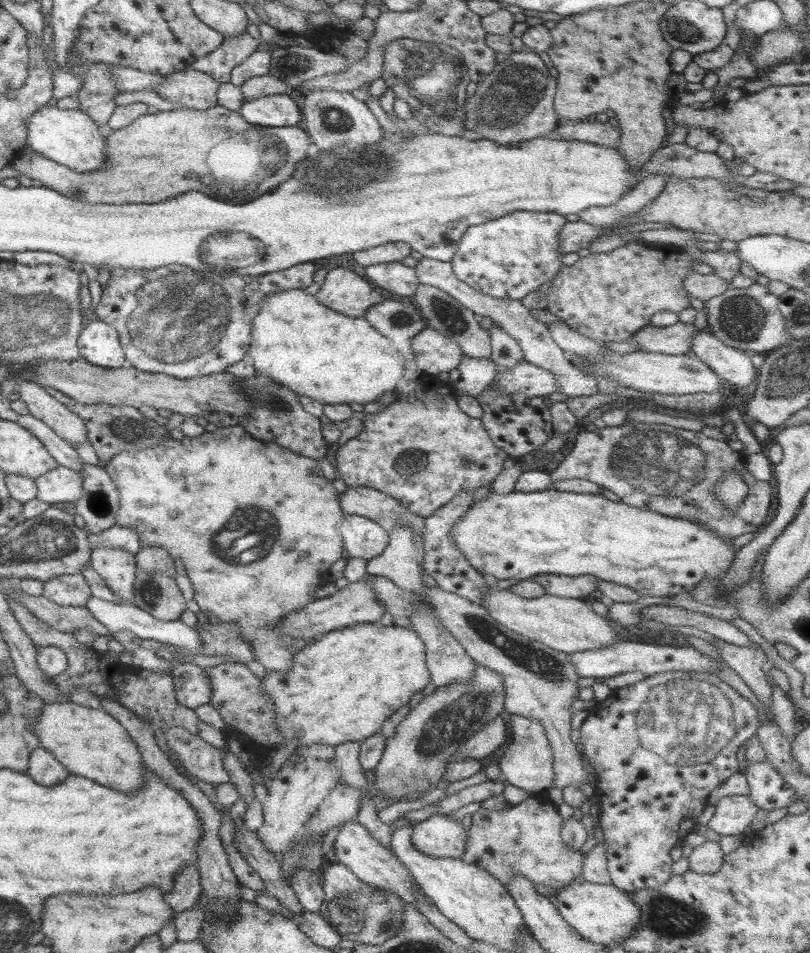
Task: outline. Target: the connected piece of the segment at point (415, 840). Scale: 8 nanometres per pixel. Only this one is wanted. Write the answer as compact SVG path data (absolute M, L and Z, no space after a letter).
M432 815L413 824L412 844L426 856L461 858L466 848L467 831L454 816Z

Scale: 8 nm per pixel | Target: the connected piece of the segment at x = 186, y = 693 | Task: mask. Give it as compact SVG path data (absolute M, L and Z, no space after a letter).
M176 662L171 674L175 697L183 707L195 710L209 704L212 691L204 668L191 663Z

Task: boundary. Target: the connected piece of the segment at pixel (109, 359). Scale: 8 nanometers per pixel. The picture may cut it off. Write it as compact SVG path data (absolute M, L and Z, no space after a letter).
M95 318L83 327L77 345L82 357L90 364L106 368L130 366L125 357L117 330L103 320Z

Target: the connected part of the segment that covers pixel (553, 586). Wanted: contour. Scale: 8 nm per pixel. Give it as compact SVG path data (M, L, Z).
M545 574L531 576L529 579L540 583L545 588L546 594L562 598L581 599L597 590L596 583L599 578L588 574L584 576Z

